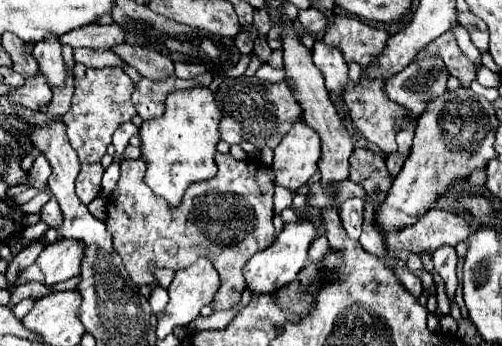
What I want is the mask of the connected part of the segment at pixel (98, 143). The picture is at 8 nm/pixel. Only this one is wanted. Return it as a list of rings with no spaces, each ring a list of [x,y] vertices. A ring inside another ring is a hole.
[[[89,68],[87,76],[81,80],[75,80],[75,94],[73,94],[73,102],[71,108],[63,116],[63,121],[67,126],[67,136],[71,146],[76,150],[81,162],[81,170],[75,181],[76,194],[83,204],[89,204],[93,198],[99,196],[101,192],[101,178],[105,168],[101,166],[101,158],[107,152],[107,146],[111,144],[113,132],[123,124],[129,122],[135,116],[135,106],[131,102],[131,92],[135,88],[135,82],[121,70],[121,68]]]

